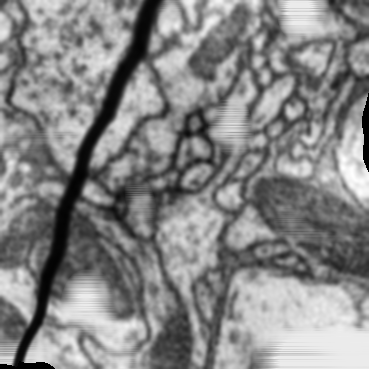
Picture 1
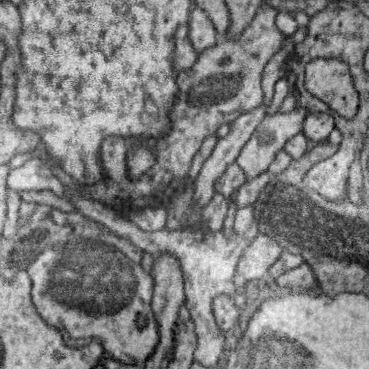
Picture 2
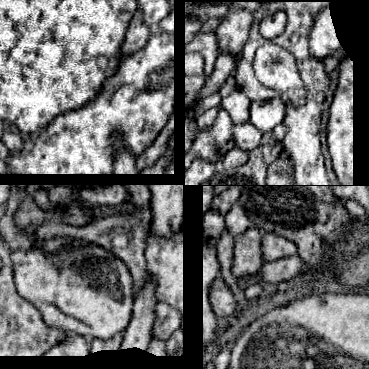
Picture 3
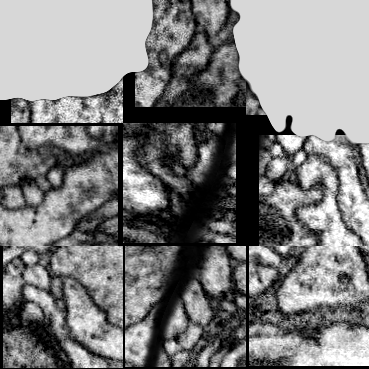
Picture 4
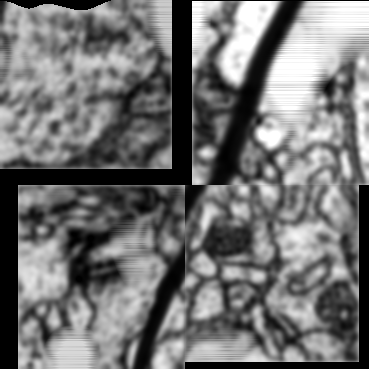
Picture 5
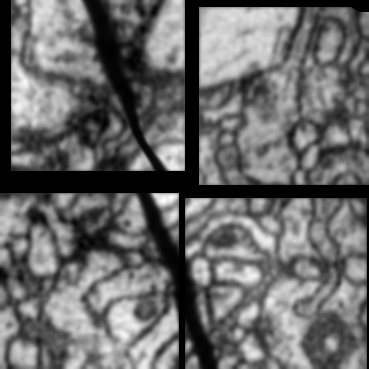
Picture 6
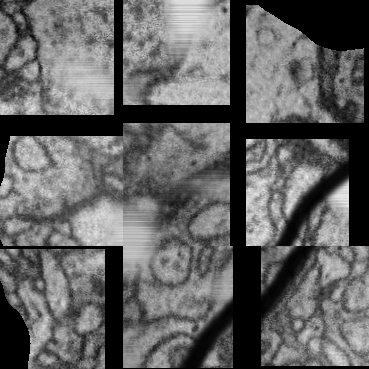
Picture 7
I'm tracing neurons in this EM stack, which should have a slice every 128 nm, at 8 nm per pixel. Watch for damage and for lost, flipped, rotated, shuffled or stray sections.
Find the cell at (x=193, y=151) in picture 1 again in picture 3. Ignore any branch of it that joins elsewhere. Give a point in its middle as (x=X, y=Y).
(x=201, y=171)

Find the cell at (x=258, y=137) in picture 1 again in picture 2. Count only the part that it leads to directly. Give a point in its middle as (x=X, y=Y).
(x=282, y=162)

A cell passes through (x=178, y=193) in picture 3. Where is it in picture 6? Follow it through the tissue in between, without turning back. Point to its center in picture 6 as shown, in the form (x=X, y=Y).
(x=174, y=322)

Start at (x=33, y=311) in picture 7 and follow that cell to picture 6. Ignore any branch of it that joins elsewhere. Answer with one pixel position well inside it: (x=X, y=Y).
(x=8, y=326)

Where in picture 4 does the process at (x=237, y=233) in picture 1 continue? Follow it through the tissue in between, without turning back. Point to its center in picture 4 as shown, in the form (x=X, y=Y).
(x=216, y=277)

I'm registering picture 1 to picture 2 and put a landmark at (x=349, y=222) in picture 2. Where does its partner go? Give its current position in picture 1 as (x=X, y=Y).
(x=334, y=219)

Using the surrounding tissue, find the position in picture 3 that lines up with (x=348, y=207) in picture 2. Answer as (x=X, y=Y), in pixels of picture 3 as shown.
(x=344, y=190)

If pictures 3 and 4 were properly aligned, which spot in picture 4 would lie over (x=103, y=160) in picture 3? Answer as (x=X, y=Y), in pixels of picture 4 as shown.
(x=165, y=193)

